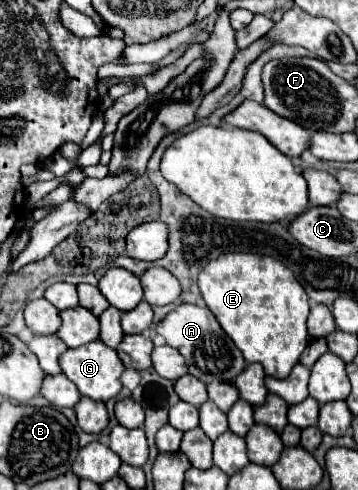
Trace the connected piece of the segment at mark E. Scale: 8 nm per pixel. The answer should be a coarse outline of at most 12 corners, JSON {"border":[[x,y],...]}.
{"border":[[227,252],[199,290],[249,364],[285,378],[309,296],[285,264]]}

